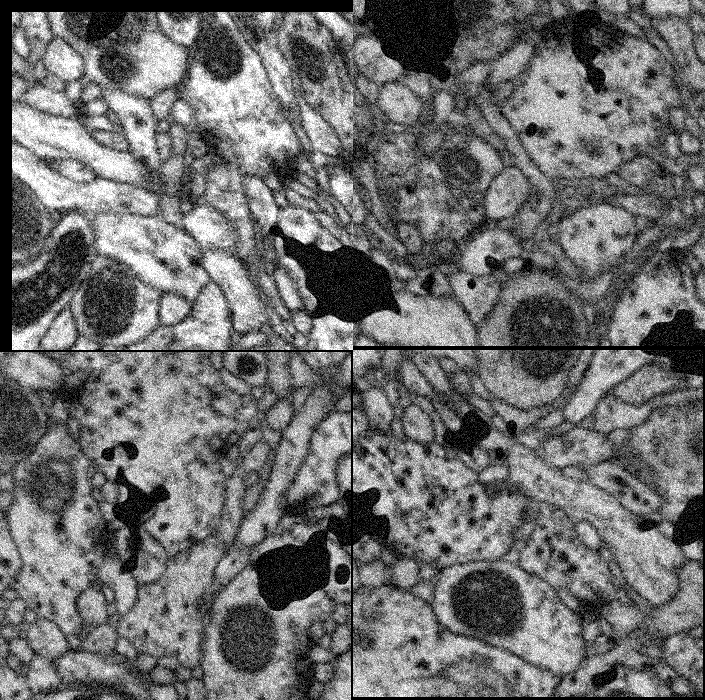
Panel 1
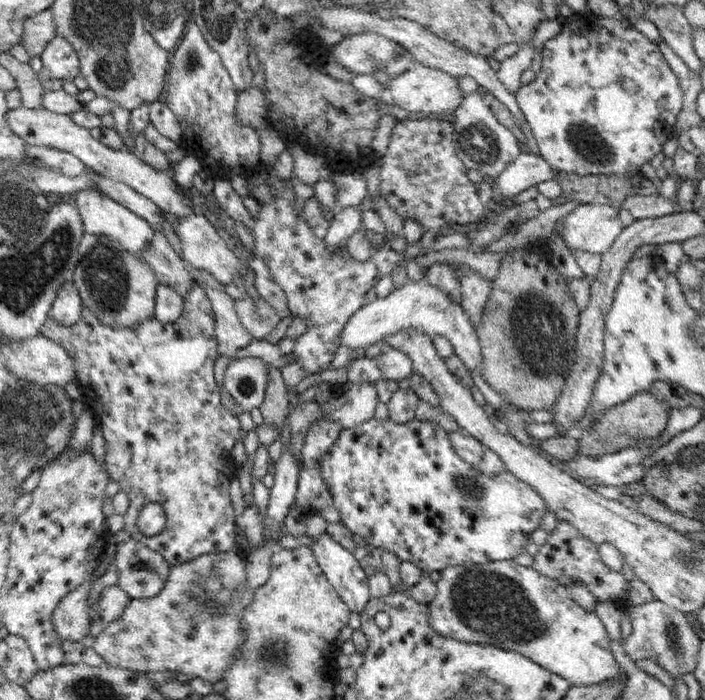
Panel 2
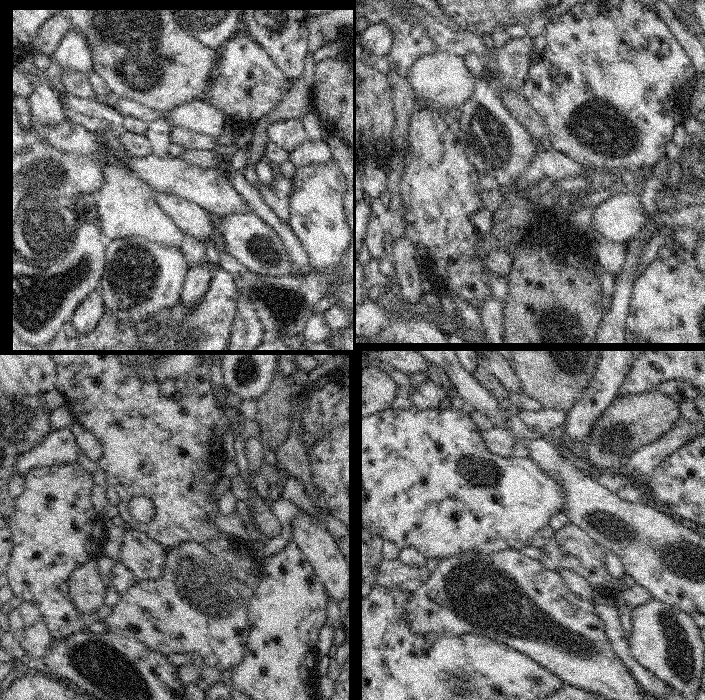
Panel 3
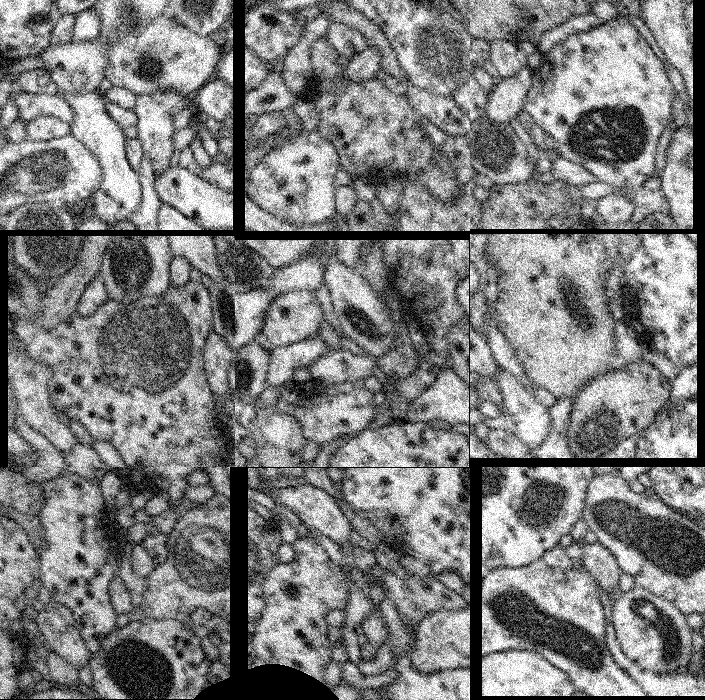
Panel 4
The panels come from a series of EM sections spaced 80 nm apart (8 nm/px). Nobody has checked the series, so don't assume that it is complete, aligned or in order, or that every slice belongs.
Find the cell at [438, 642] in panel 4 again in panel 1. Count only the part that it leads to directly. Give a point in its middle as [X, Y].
[495, 601]

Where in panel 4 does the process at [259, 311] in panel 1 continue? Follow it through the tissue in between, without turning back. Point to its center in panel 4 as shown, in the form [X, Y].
[217, 355]

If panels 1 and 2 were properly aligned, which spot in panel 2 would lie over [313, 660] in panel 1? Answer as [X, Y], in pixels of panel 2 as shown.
[339, 669]

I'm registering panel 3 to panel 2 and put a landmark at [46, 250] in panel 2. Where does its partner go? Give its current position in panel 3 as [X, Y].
[71, 266]

